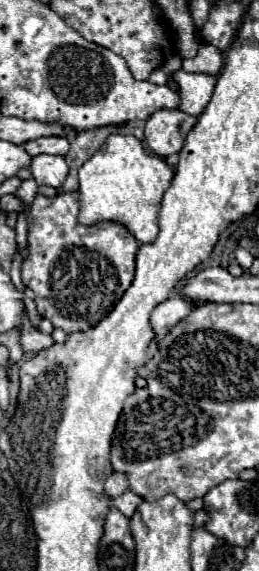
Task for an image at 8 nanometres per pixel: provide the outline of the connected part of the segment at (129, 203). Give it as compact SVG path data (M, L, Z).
M114 132L108 136L104 146L78 170L78 222L84 226L104 220L120 222L140 244L150 244L158 236L160 202L172 182L172 176L172 166L164 158L148 154L138 138Z

